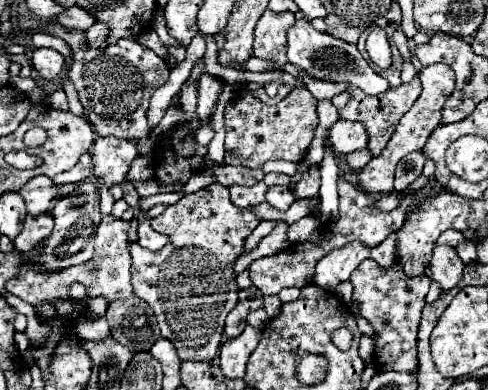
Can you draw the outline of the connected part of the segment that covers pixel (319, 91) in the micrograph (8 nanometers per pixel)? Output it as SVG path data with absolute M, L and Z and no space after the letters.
M308 73L300 75L304 87L316 97L316 99L332 99L334 95L342 93L348 89L348 83L328 83L328 81L320 81L316 77L308 77Z

